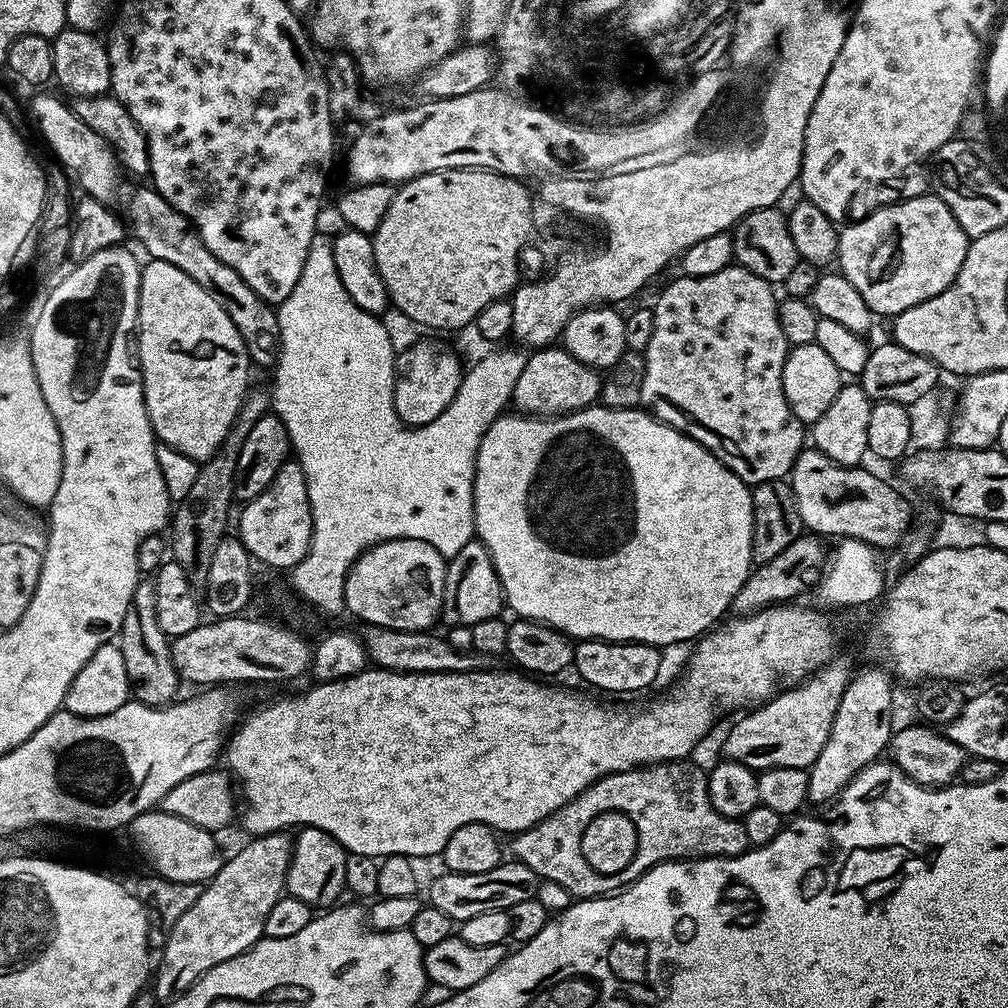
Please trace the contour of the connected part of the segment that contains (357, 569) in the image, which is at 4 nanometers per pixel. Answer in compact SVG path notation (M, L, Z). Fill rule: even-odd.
M387 540L367 548L352 563L346 578L344 606L363 623L399 632L435 629L444 610L446 557L421 540Z

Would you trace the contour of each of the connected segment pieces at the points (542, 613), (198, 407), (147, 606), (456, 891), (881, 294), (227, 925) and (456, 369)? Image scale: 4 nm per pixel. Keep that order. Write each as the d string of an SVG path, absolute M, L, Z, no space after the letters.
M593 406L593 407L591 407L591 408L579 408L579 410L578 410L578 411L576 411L576 412L566 412L566 413L564 413L564 415L562 415L562 416L530 416L530 415L527 415L527 414L515 414L515 415L516 415L516 416L508 416L508 415L509 415L509 414L501 414L501 416L500 416L500 417L498 417L498 419L496 419L496 421L494 421L494 422L493 422L493 423L492 423L492 425L490 425L490 426L489 426L489 427L488 427L488 429L487 429L487 430L486 430L486 434L485 434L485 435L484 435L484 437L483 437L483 438L482 438L482 442L481 442L481 443L480 443L480 449L479 449L479 450L478 450L478 458L477 458L477 459L476 459L476 477L475 477L475 478L474 478L474 514L475 514L475 515L476 515L476 536L477 536L477 537L478 537L478 539L479 539L479 541L480 541L480 543L482 543L482 544L484 544L484 545L485 545L485 546L486 546L486 550L487 550L487 551L488 551L488 553L489 553L489 554L490 554L490 558L491 558L491 559L492 559L492 561L493 561L493 562L494 562L494 566L495 566L495 567L496 567L496 573L497 573L497 574L498 574L498 578L499 578L499 579L500 579L500 585L501 585L501 586L502 586L502 590L503 590L503 591L504 591L504 602L505 602L505 605L507 605L507 607L508 607L508 608L509 608L509 609L511 609L511 608L513 608L513 610L514 610L514 611L516 611L516 613L515 613L515 615L516 615L516 616L517 616L517 617L519 617L519 619L522 619L522 620L537 620L537 621L538 621L538 622L539 622L539 624L548 624L548 625L549 625L549 626L551 626L551 627L552 627L552 628L557 628L557 630L558 630L558 631L560 631L560 632L562 632L562 633L564 633L564 635L565 635L565 636L567 636L567 637L569 637L569 638L575 638L575 639L576 639L576 640L577 640L577 641L581 641L581 640L633 640L633 641L634 641L634 642L642 642L642 643L643 643L643 644L655 644L655 645L657 645L657 646L665 646L665 645L664 645L664 644L680 644L680 643L682 643L682 642L683 642L683 640L692 640L692 639L693 639L693 640L692 640L692 641L695 641L695 640L696 640L696 639L697 639L697 638L699 638L699 637L701 637L701 636L703 636L703 635L705 635L705 633L707 633L707 632L708 632L708 631L709 631L709 629L711 629L711 628L712 628L712 627L713 627L713 626L716 626L716 625L719 625L719 624L720 624L720 623L721 623L721 621L723 621L723 620L724 620L724 619L725 619L725 616L724 616L724 611L725 611L725 612L726 612L726 613L727 613L727 612L728 612L728 611L729 611L729 609L731 609L731 607L732 607L732 603L733 603L733 602L734 602L734 598L735 598L735 597L736 597L736 595L737 595L737 594L738 594L738 590L742 590L742 582L746 582L746 578L747 578L747 577L748 577L748 573L749 573L749 572L751 572L751 571L752 571L752 569L753 569L753 567L754 567L754 565L753 565L753 563L752 563L752 494L751 494L751 491L750 491L750 488L749 488L749 485L747 485L747 484L745 484L745 483L744 483L744 481L743 481L743 480L739 480L739 478L738 478L738 477L736 477L736 475L734 475L734 473L732 473L732 472L731 472L731 471L730 471L730 470L729 470L729 469L728 469L728 468L727 468L727 466L725 466L725 464L723 464L723 462L722 462L722 461L720 461L720 460L719 460L719 458L718 458L718 457L716 457L716 455L714 455L714 454L713 454L713 453L712 453L712 452L711 452L711 451L710 451L710 450L706 450L706 449L705 449L705 448L703 448L703 447L702 447L702 446L701 446L701 444L700 444L700 443L698 443L698 441L697 441L697 440L695 440L695 439L694 439L694 438L690 438L690 437L689 437L689 436L687 436L687 434L685 434L685 432L679 432L679 431L678 431L678 429L677 429L677 428L671 428L671 426L669 426L669 425L668 425L668 424L662 424L662 423L660 423L660 421L659 421L659 420L657 420L657 419L656 419L656 417L655 417L655 416L653 416L653 415L652 415L652 413L651 413L651 412L649 412L649 411L647 411L647 410L645 410L645 409L644 409L644 408L643 408L643 407L639 407L639 408L606 408L606 407L603 407L603 406Z
M149 259L147 263L140 269L140 305L136 315L138 325L138 367L141 376L144 377L146 410L152 423L152 431L159 443L174 446L174 450L194 458L197 462L203 462L210 459L222 446L227 432L236 420L238 410L244 405L244 397L249 391L248 368L250 369L250 361L248 351L242 342L242 334L238 334L238 326L234 326L230 314L226 314L226 310L222 310L222 306L218 302L218 298L214 298L214 294L202 290L202 286L198 286L198 282L194 282L194 278L190 278L190 274L186 274L178 266L170 266L170 262Z
M148 578L141 579L137 584L130 609L130 620L131 623L136 623L136 628L140 631L140 644L121 643L119 649L126 662L126 674L135 699L141 700L143 704L167 706L173 703L175 696L172 695L176 692L178 675L172 664L170 637L158 624L158 610L154 608L154 588L155 583Z
M501 862L494 870L486 870L486 874L458 874L441 871L441 876L432 880L428 888L427 903L433 908L442 910L453 922L462 922L466 918L474 918L474 914L482 914L486 910L507 910L518 906L518 902L536 899L541 879L525 864L519 862Z
M935 194L885 203L860 220L845 223L838 235L839 271L852 283L854 290L862 294L866 306L870 306L877 317L887 318L895 318L902 310L910 310L910 306L918 306L946 290L946 286L954 282L958 270L962 270L970 243L969 236L964 233L962 226L958 226L954 214L950 214L948 207Z
M287 831L271 832L265 836L257 836L247 841L245 848L240 848L232 857L230 855L223 861L221 869L212 880L208 881L201 891L198 901L182 918L178 918L176 925L169 930L168 938L164 942L160 960L160 969L155 969L154 995L157 1001L167 1002L175 1000L185 992L198 978L202 978L214 966L220 965L230 958L252 948L264 933L265 920L270 910L285 895L288 867L292 861L293 837Z
M420 340L401 351L396 357L396 385L394 386L394 410L403 424L409 428L417 428L426 422L434 422L438 414L442 414L450 406L454 394L458 394L458 386L462 382L465 365L460 365L456 356L451 356L436 340Z

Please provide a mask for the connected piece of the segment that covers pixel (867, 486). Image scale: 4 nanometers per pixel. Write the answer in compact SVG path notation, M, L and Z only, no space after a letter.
M815 446L805 447L800 453L800 457L792 467L790 483L794 490L794 498L798 502L798 514L805 529L821 538L836 536L835 538L861 540L877 550L883 550L883 548L892 548L895 544L897 547L913 527L911 506L882 477L867 472L864 466L844 468L830 458L826 458L826 454L822 454Z

